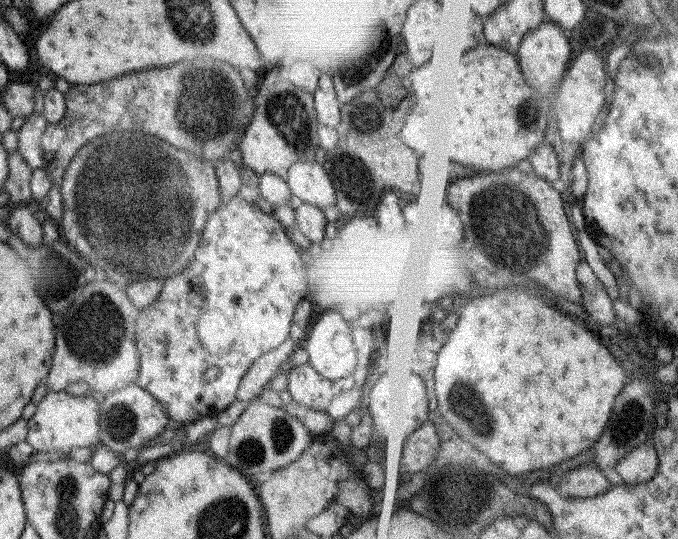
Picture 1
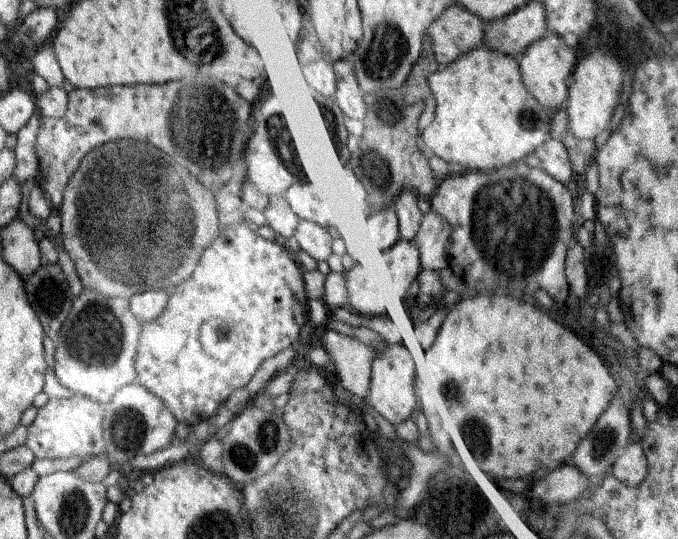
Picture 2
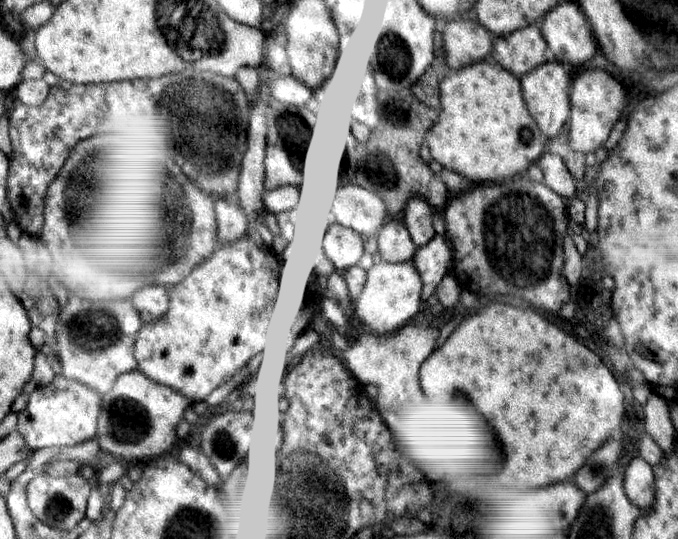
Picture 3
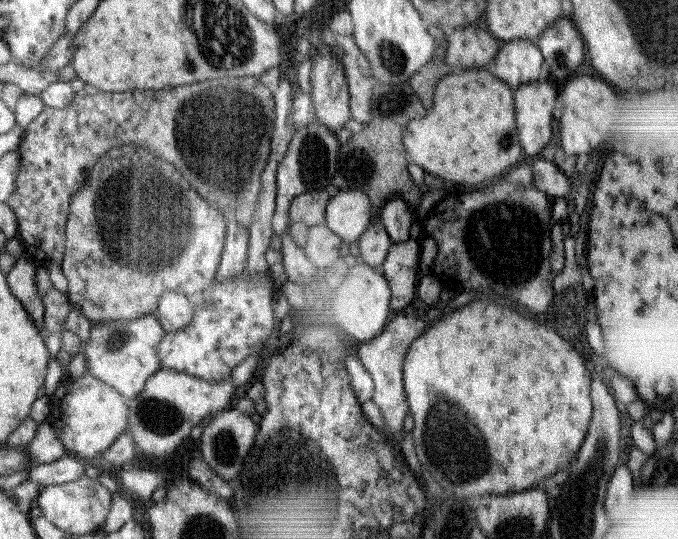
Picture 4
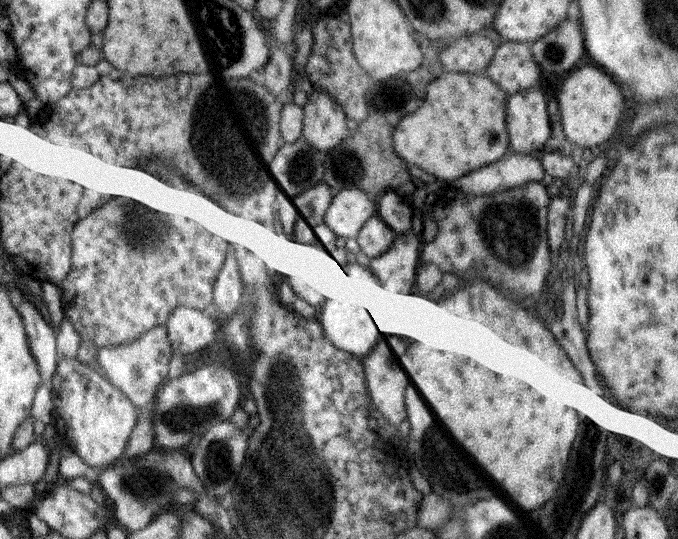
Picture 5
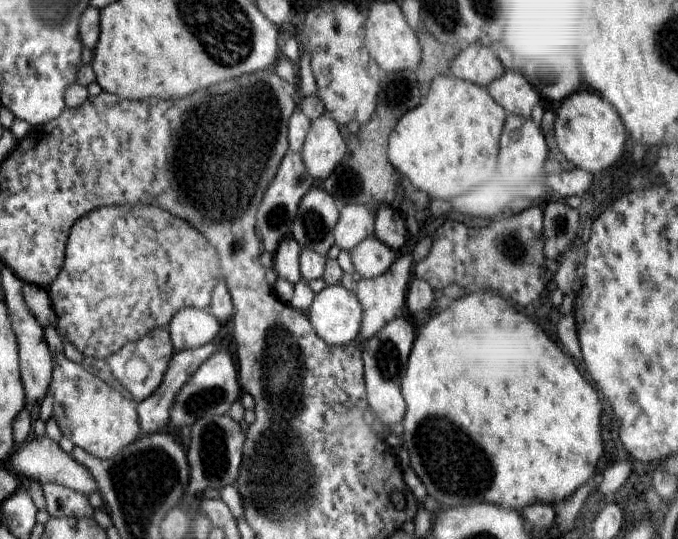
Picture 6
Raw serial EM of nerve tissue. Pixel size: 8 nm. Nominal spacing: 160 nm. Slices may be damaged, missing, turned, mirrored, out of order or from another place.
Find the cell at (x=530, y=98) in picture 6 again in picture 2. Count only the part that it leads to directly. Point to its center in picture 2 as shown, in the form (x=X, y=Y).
(x=511, y=36)

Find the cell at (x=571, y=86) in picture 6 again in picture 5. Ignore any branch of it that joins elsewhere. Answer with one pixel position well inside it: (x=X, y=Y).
(x=560, y=52)

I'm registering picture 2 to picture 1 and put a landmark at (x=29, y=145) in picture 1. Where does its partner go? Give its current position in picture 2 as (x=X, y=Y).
(x=38, y=148)

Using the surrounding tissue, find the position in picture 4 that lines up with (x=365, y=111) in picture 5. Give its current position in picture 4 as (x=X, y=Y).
(x=372, y=111)

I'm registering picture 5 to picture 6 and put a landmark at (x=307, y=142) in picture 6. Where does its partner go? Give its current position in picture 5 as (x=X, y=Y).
(x=300, y=141)

